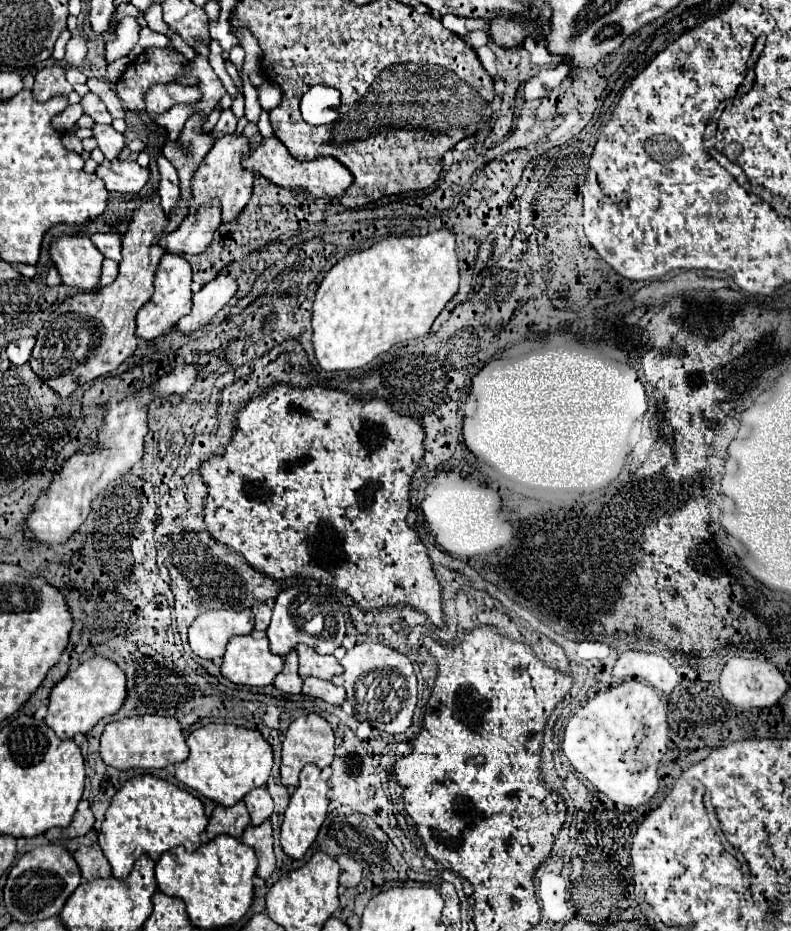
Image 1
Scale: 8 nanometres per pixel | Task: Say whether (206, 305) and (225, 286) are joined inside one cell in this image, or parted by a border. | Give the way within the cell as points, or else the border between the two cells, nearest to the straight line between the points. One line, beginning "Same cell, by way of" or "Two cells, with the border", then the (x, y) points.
Same cell, by way of (211, 292)

